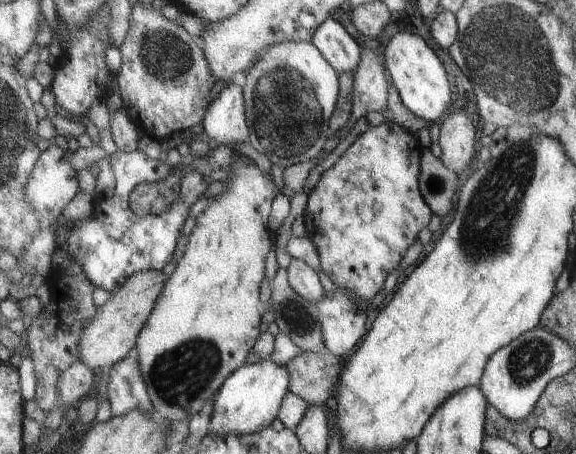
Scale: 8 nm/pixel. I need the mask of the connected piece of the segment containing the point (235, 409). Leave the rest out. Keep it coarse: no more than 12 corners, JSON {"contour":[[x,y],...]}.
{"contour":[[244,364],[216,394],[210,432],[256,434],[280,418],[292,372]]}

